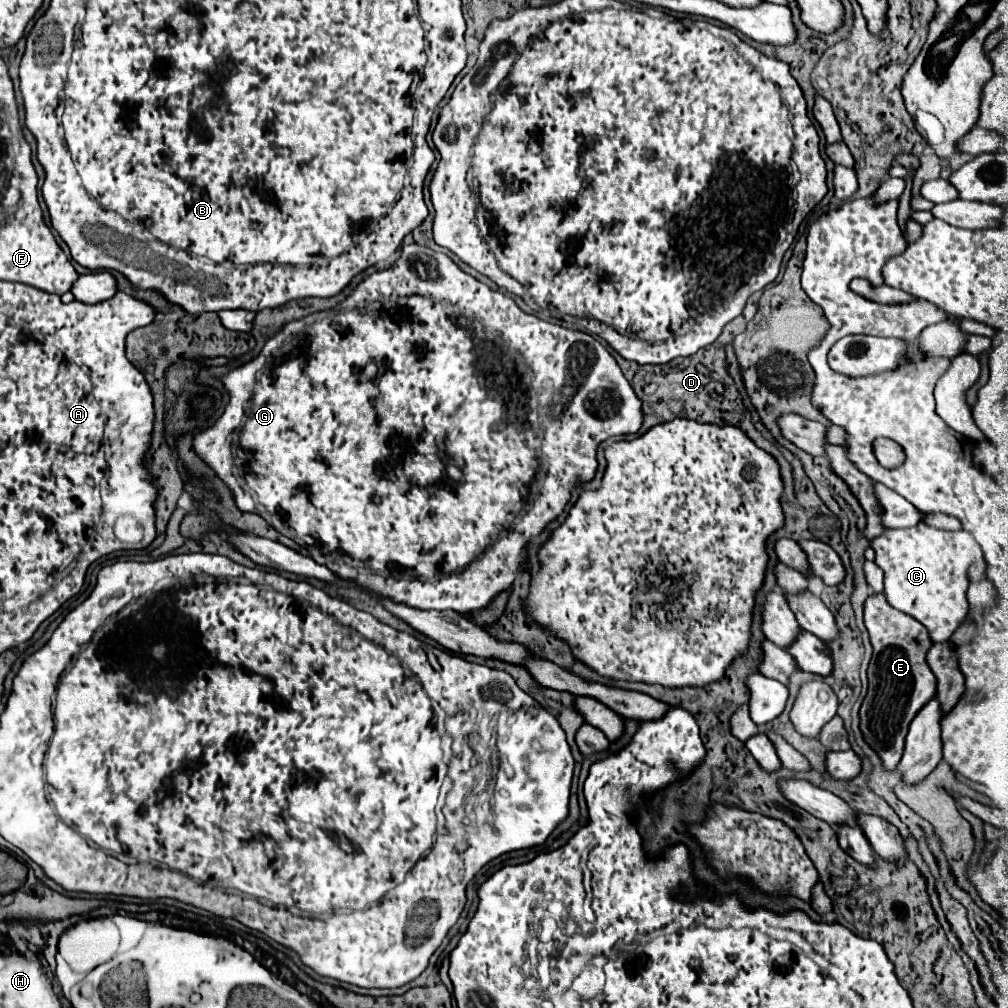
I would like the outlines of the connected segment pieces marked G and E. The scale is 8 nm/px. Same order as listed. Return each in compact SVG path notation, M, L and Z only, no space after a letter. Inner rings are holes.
M420 244L402 246L402 256L392 268L364 278L336 308L286 324L266 342L258 358L228 372L222 382L230 392L230 404L218 422L196 434L194 450L232 488L238 508L242 512L258 512L284 536L306 546L310 556L318 564L328 566L334 574L420 610L454 610L466 614L486 608L498 592L506 590L514 578L522 574L526 568L526 542L540 534L542 528L562 512L574 482L578 478L594 478L598 444L610 436L634 434L642 426L638 396L624 378L614 356L592 334L568 330L522 312L512 298L492 292L486 284L458 268L446 254L432 252Z
M882 594L868 596L864 604L864 624L874 648L868 666L868 694L860 708L860 730L864 740L882 758L884 768L892 770L902 756L902 744L914 714L936 694L936 678L926 662L932 640L918 620L890 608Z

